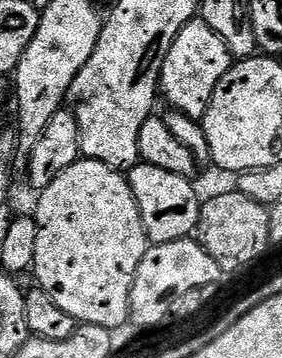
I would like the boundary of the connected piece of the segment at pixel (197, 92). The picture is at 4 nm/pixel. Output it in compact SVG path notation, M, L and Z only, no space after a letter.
M193 19L182 27L182 31L178 31L170 51L166 51L166 59L160 68L159 92L173 110L203 119L210 107L210 99L214 99L214 87L218 87L222 75L226 75L233 64L228 44L203 19Z

